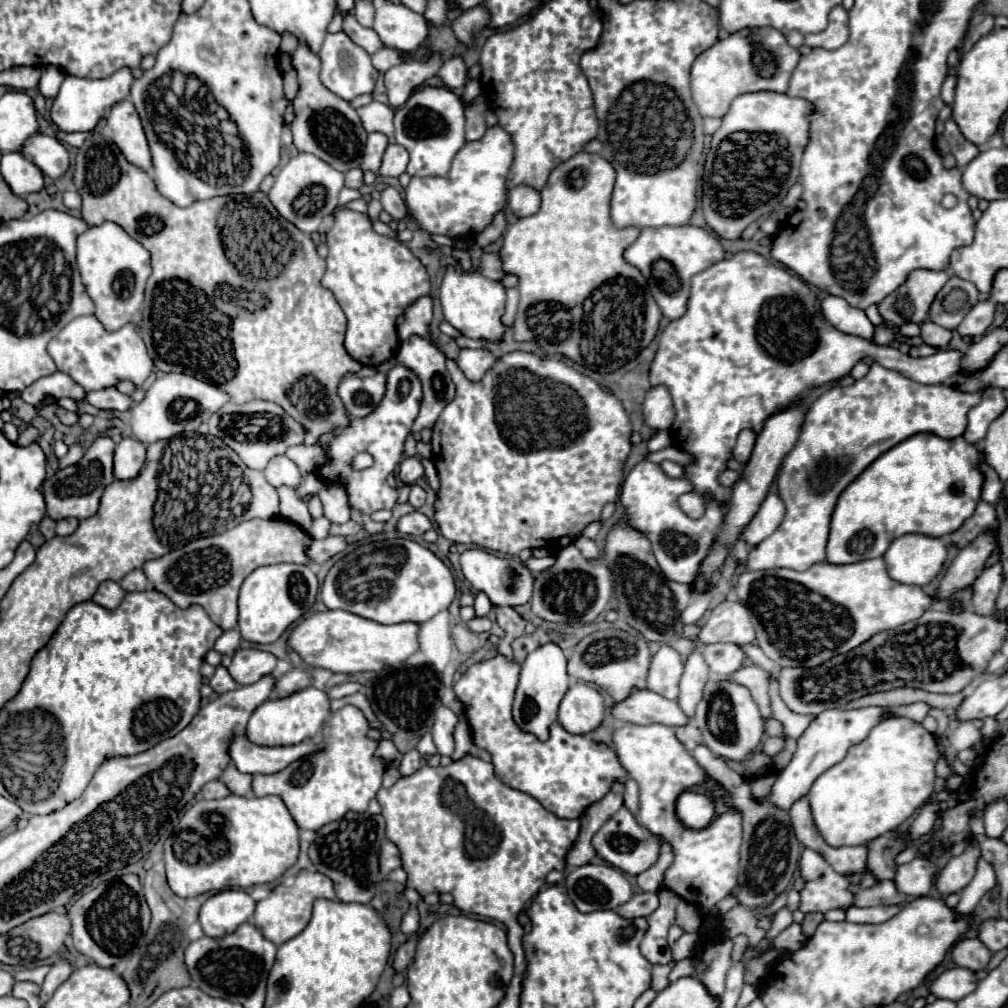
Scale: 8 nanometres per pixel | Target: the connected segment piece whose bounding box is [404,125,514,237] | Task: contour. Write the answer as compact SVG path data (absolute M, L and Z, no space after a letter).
M488 127L486 135L478 141L470 141L466 143L454 157L452 161L452 169L450 169L450 177L412 177L410 185L406 187L406 205L410 209L410 213L416 217L418 225L428 231L428 233L440 233L440 235L448 235L448 237L466 237L466 235L474 235L478 231L482 231L492 217L504 209L506 205L506 175L508 169L514 161L514 143L512 137L500 127Z

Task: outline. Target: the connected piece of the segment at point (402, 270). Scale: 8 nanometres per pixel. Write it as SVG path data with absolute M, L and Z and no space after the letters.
M340 209L334 215L326 243L330 251L322 285L334 293L348 319L344 349L360 365L378 367L398 351L398 315L402 315L408 305L416 303L418 297L430 293L428 273L404 243L378 235L368 215L352 209Z

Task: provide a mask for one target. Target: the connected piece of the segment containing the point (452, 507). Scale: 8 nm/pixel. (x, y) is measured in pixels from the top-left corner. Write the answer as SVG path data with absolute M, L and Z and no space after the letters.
M512 351L502 355L480 381L470 381L466 375L460 371L456 361L448 359L446 367L452 375L452 381L456 381L456 401L448 403L446 409L442 411L438 423L432 429L432 455L434 455L434 465L438 469L440 477L440 493L436 497L436 523L440 525L440 531L446 539L454 543L466 543L466 545L478 545L484 549L508 553L508 555L518 555L522 549L536 549L544 547L548 551L552 549L562 549L568 547L578 535L582 535L582 529L590 521L600 521L602 507L606 503L618 501L620 495L620 483L622 483L622 465L630 453L630 433L632 433L632 423L628 413L624 411L622 403L618 397L612 393L604 391L594 379L588 375L576 371L574 367L568 367L560 359L546 357L542 359L540 355L526 353L526 351Z

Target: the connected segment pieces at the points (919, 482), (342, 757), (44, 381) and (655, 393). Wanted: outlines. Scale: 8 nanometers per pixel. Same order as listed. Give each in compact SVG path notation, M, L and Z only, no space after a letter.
M918 433L888 449L840 493L830 519L826 561L832 565L846 565L860 559L882 557L888 545L906 533L924 533L932 537L952 533L952 529L958 529L974 513L980 501L984 477L978 463L980 451L974 445L968 445L964 437L942 439L932 433Z
M354 705L338 709L324 725L324 753L294 761L284 771L272 775L254 775L254 793L258 797L278 795L298 827L310 831L324 827L328 821L338 821L348 811L364 813L382 787L382 773L386 769L384 761L374 757L378 741L368 739L368 731L368 721L360 709Z
M52 373L48 377L42 377L38 381L34 381L28 389L24 389L20 393L20 397L26 401L26 403L32 403L36 405L38 399L44 399L44 397L70 397L70 399L84 399L84 391L72 383L72 379L66 375L66 373Z
M664 385L650 387L642 403L642 413L646 425L650 425L654 431L670 429L674 421L674 405L672 405L670 391Z

